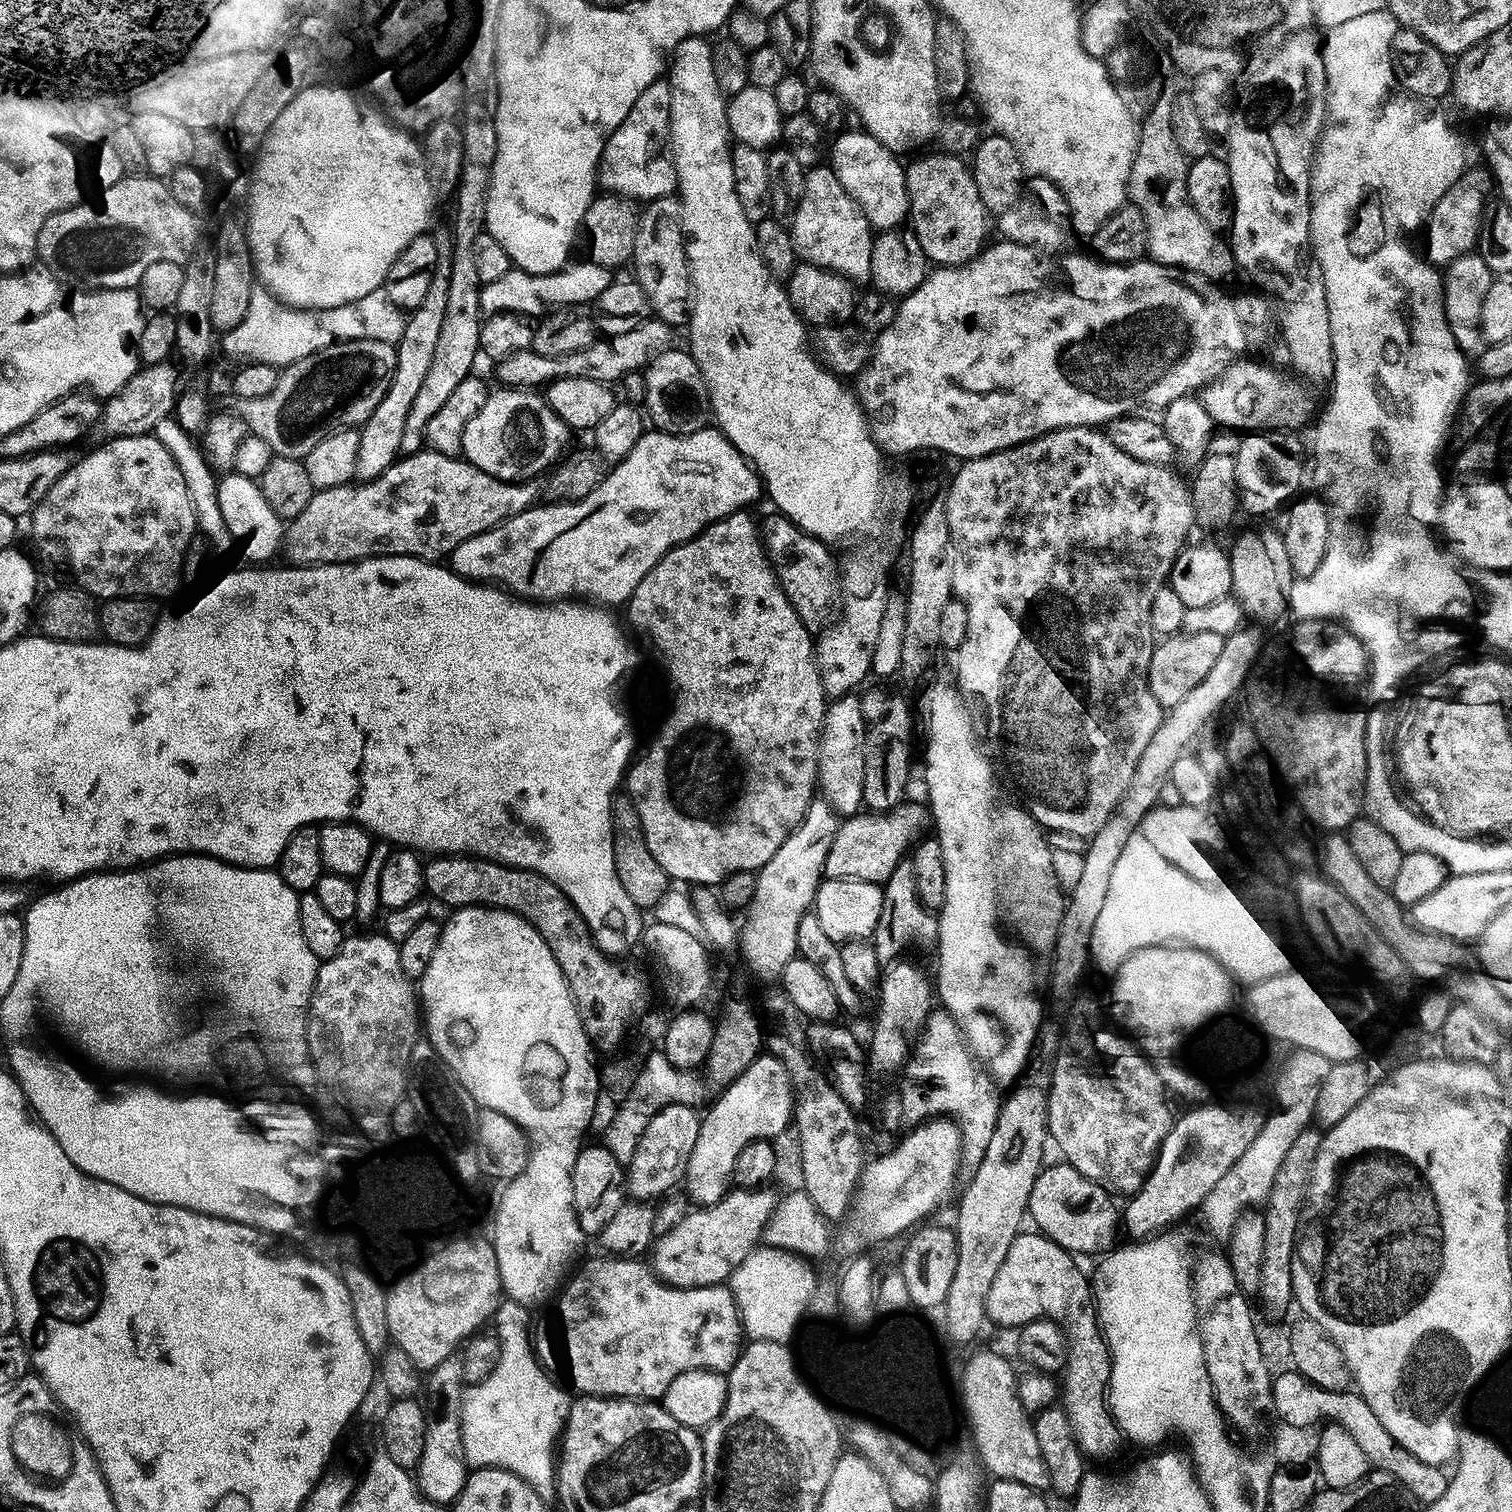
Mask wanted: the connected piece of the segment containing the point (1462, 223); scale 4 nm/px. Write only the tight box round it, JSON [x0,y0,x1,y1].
[1426,167,1494,266]

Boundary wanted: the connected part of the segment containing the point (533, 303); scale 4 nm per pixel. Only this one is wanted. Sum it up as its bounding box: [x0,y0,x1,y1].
[480,262,614,318]

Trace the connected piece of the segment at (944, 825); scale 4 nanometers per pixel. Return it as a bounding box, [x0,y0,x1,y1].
[924,683,1066,1085]

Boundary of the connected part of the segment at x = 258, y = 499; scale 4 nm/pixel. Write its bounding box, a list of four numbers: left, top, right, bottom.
[217,472,285,564]

